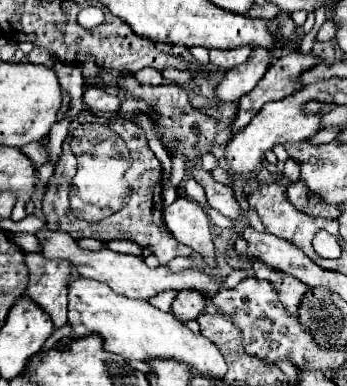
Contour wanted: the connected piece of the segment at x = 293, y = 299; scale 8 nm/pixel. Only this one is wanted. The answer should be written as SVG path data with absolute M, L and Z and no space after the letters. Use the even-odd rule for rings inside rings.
M253 268L253 276L267 278L269 282L273 280L275 288L279 290L279 300L291 314L297 314L299 300L303 300L303 296L309 292L307 284L295 280L293 276L283 276L283 272L275 272L275 268L271 272L267 272L267 268Z

